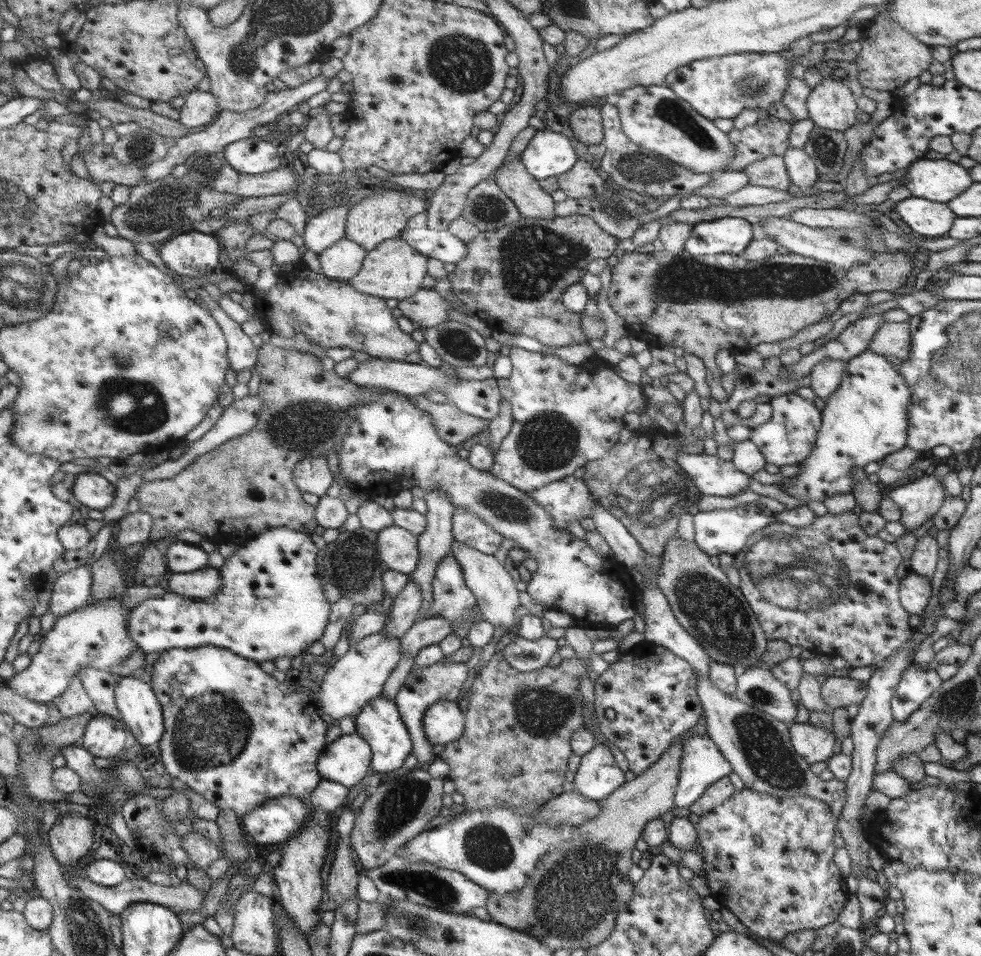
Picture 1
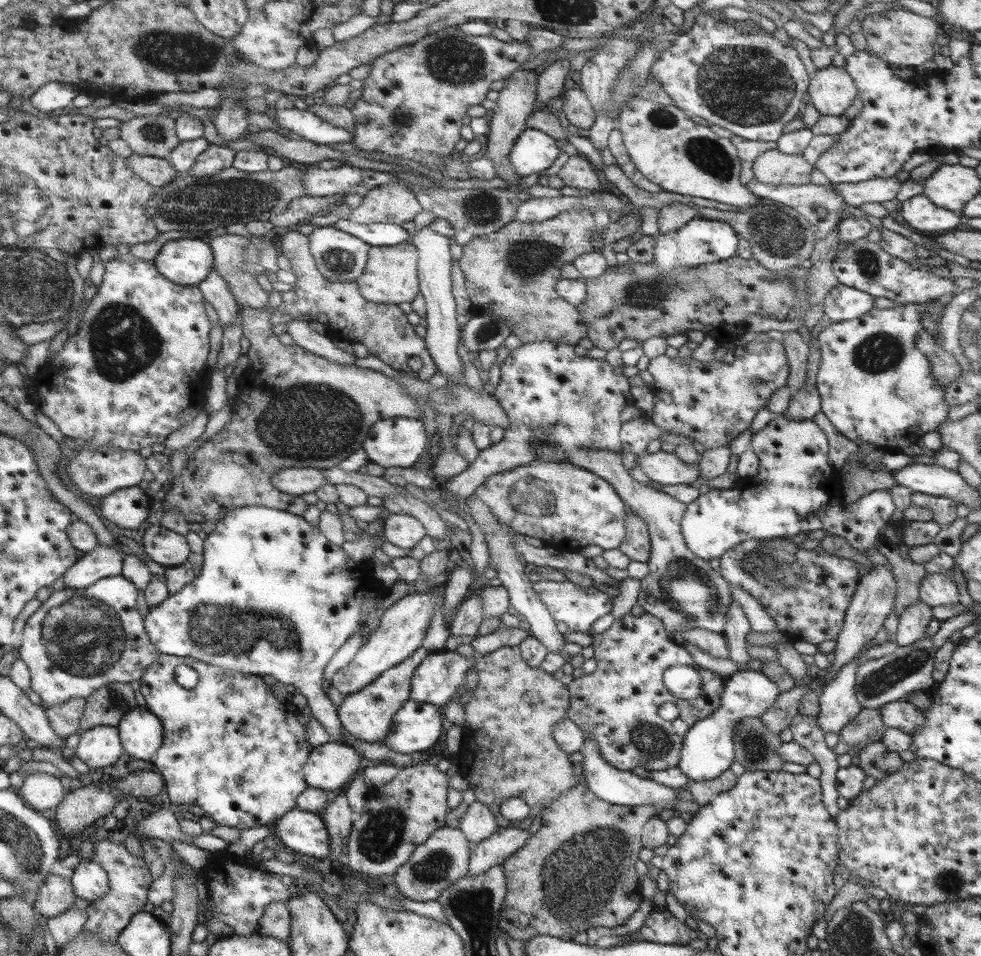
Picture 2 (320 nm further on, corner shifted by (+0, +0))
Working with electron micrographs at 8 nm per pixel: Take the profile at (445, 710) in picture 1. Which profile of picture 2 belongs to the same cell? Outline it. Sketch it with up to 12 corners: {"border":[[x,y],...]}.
{"border":[[408,700],[383,743],[422,752],[442,734],[436,705]]}

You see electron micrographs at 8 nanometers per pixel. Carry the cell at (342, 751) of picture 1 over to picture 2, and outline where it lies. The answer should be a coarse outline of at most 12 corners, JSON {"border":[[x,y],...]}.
{"border":[[328,741],[302,771],[309,787],[334,794],[358,770],[351,746]]}

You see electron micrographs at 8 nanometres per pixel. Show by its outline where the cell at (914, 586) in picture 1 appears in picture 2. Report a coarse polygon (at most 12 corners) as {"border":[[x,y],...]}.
{"border":[[919,600],[899,615],[898,646],[926,638],[935,618],[931,607]]}

